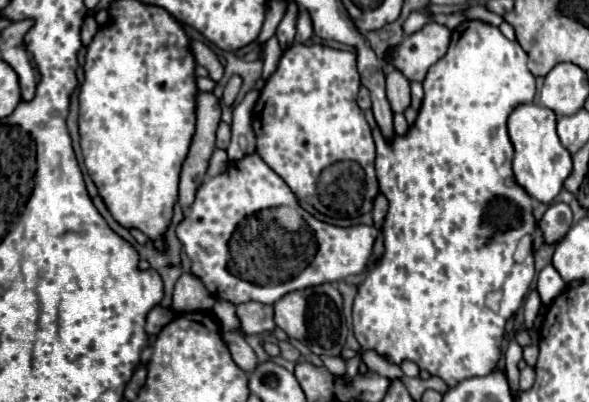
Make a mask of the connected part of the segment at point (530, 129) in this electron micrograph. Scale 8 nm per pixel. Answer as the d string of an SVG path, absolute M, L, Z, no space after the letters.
M534 103L520 105L508 117L508 133L514 145L512 169L516 181L528 191L530 197L542 203L552 203L552 199L562 191L564 181L572 173L572 155L568 153L568 149L564 149L556 133L556 113Z

